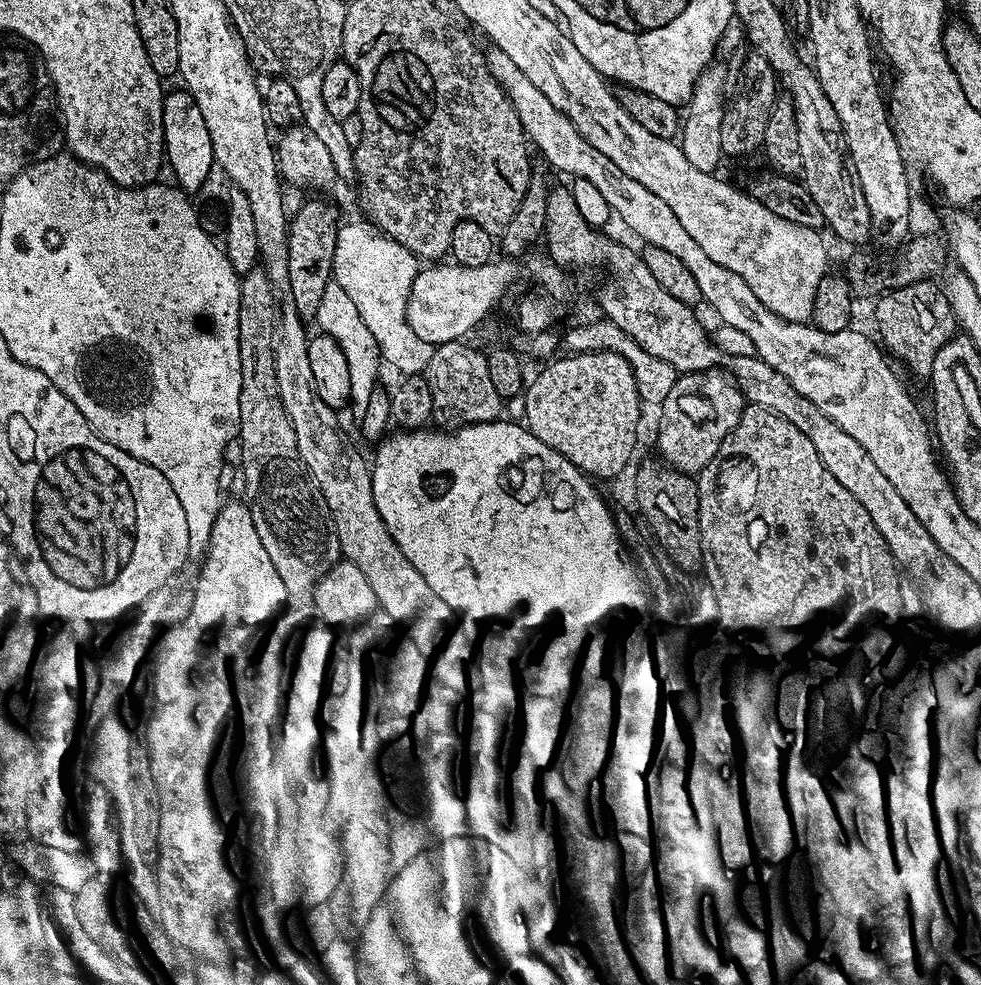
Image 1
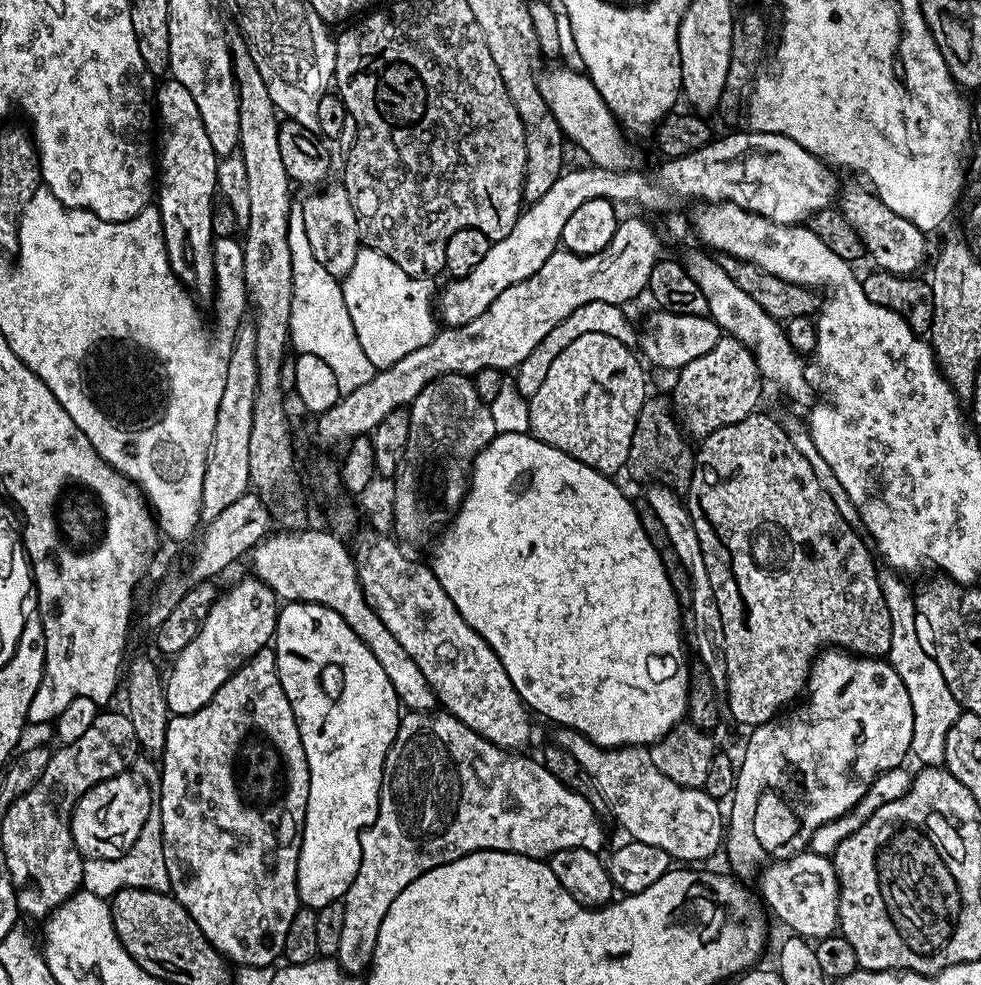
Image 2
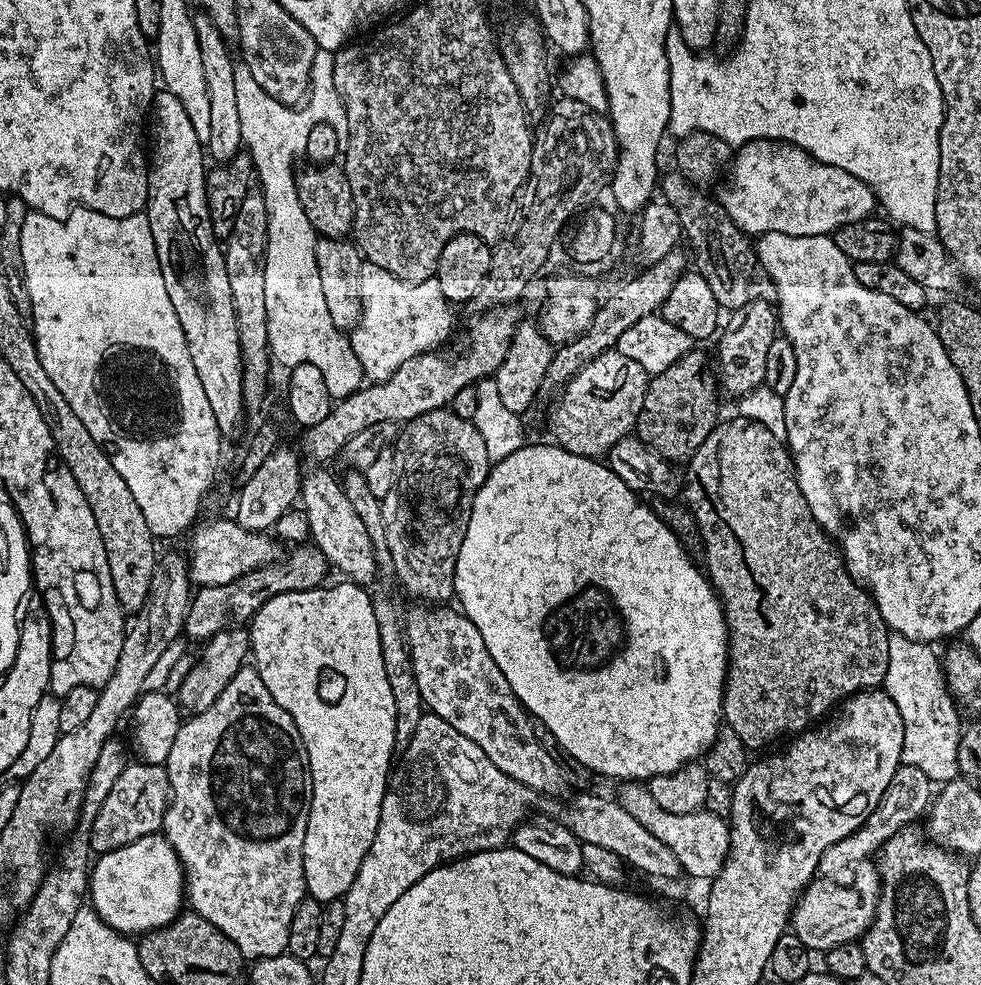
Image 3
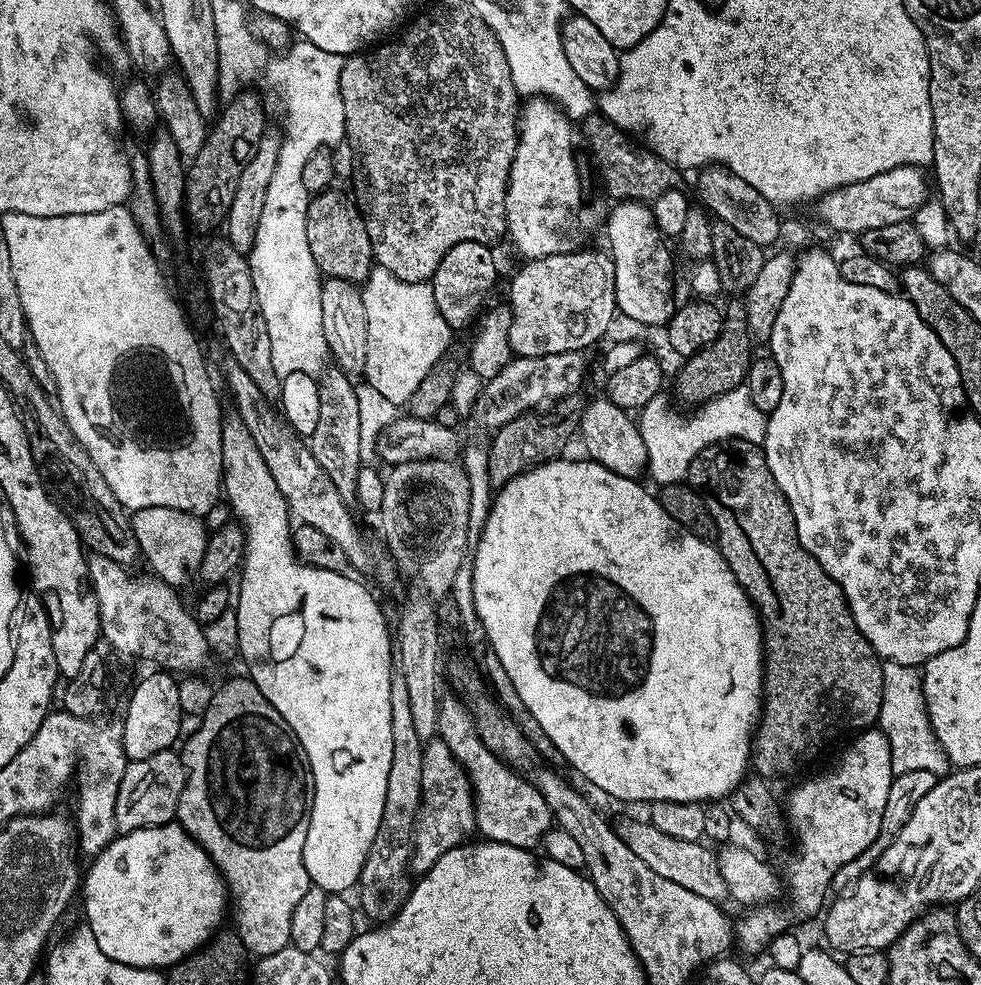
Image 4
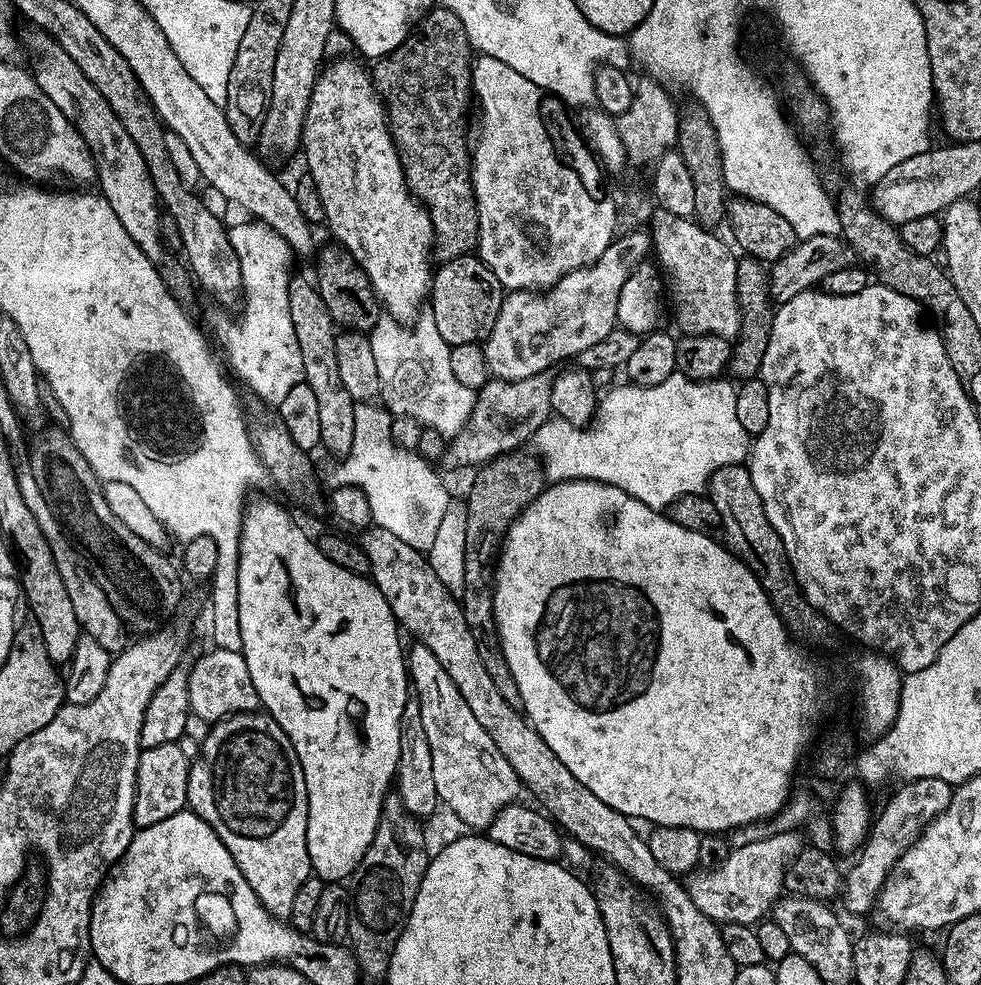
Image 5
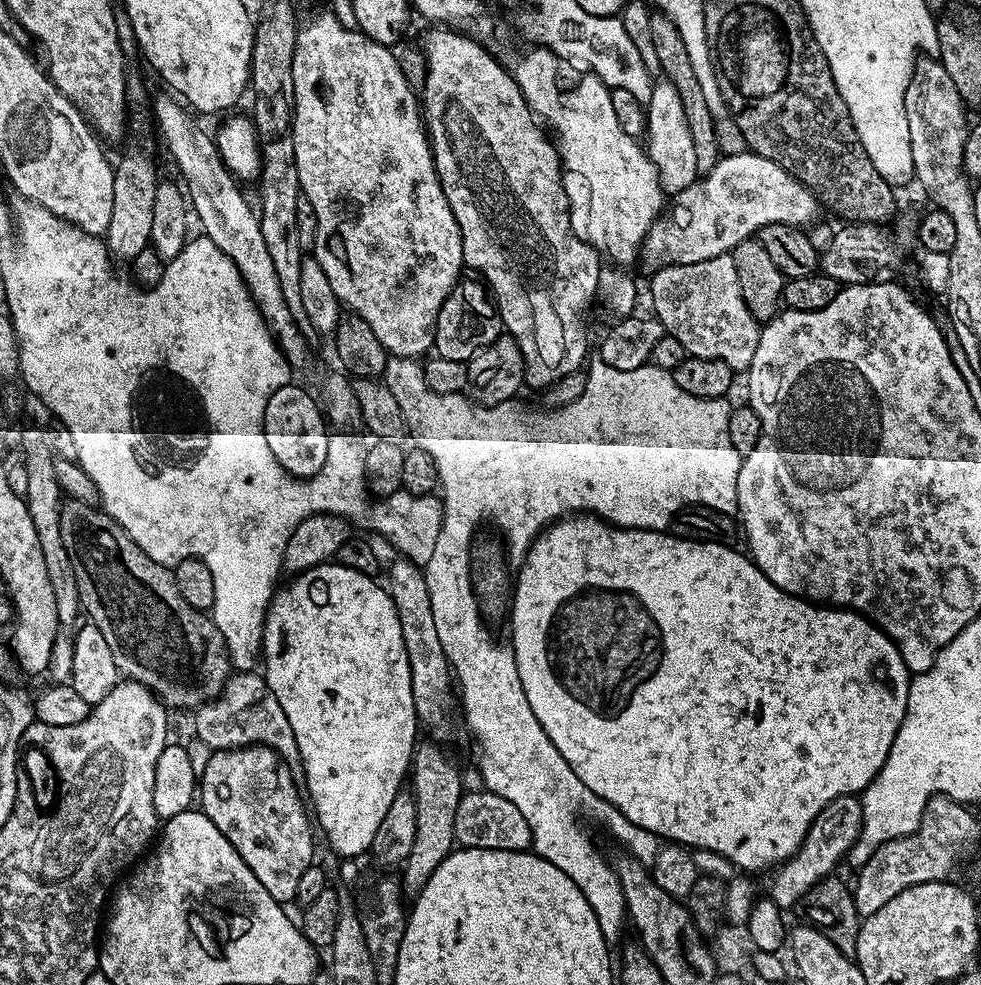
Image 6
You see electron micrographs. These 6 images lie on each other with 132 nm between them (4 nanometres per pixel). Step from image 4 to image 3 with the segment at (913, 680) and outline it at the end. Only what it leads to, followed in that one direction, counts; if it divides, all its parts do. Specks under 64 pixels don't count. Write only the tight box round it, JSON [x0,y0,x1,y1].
[883,635,961,786]

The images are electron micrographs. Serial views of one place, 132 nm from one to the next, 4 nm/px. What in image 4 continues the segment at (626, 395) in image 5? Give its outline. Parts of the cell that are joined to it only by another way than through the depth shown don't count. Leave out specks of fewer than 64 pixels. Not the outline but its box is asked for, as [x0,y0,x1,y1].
[638,386,768,485]

